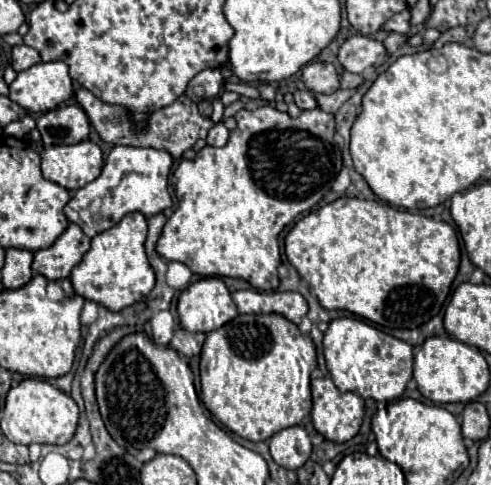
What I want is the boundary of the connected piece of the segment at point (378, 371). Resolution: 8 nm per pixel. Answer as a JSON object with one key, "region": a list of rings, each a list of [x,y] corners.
{"region":[[[339,317],[329,323],[329,329],[323,337],[323,353],[327,361],[327,371],[333,377],[333,383],[339,391],[353,391],[363,399],[371,397],[375,401],[393,401],[399,399],[407,387],[407,381],[413,375],[413,347],[393,335],[389,335],[372,326],[365,320],[353,317]]]}

